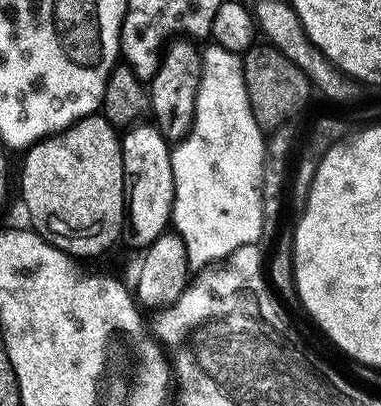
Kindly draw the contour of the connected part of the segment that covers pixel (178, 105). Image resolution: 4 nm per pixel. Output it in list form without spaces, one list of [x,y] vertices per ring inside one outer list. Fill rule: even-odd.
[[[191,37],[172,38],[162,52],[157,73],[149,81],[149,111],[155,114],[154,126],[168,141],[183,139],[195,119],[195,102],[203,76],[203,52],[195,43],[198,42]]]

